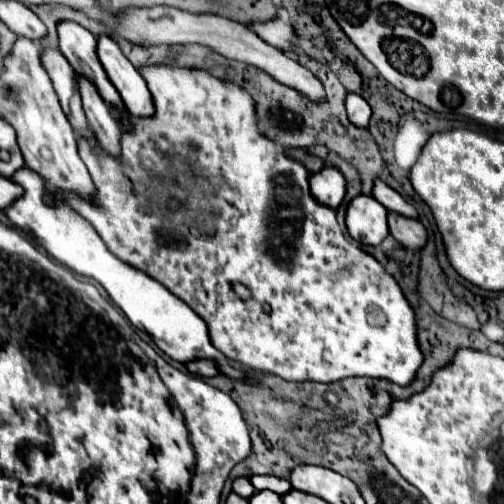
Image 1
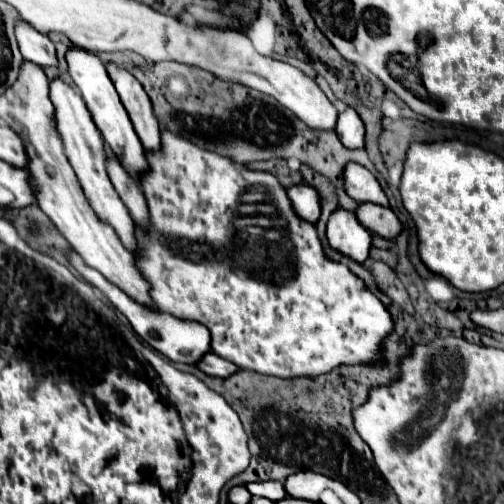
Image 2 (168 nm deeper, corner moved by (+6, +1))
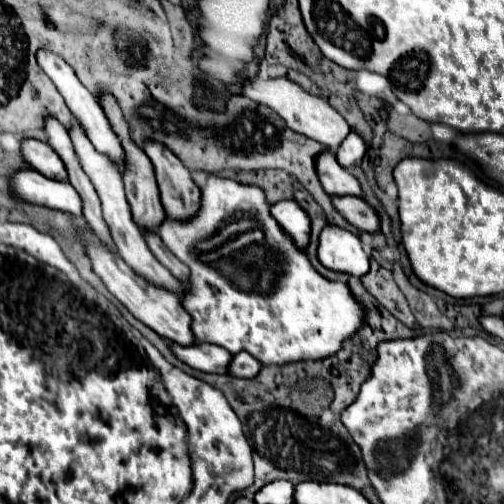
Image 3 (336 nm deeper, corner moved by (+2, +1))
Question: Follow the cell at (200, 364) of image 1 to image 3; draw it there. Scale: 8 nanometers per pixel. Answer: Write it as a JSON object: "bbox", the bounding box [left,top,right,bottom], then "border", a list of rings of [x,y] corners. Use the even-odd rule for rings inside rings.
{"bbox":[228,352,262,378],"border":[[[240,352],[236,356],[232,356],[230,366],[228,366],[228,374],[236,376],[236,378],[254,378],[260,372],[262,364],[252,358],[248,352]]]}

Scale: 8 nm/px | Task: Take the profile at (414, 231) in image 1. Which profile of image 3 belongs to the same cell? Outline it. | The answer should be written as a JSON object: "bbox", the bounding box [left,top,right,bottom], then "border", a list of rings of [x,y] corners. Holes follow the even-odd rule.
{"bbox":[332,196,380,234],"border":[[[334,196],[332,202],[338,208],[338,212],[352,226],[356,226],[358,230],[364,230],[364,232],[370,232],[370,234],[374,234],[374,232],[380,230],[380,216],[362,198],[356,198],[356,196],[340,196],[338,198],[338,196]]]}

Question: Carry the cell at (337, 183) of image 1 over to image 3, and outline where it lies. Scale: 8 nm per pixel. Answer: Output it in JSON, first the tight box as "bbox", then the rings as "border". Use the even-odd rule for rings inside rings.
{"bbox":[272,200,310,248],"border":[[[296,200],[276,202],[272,206],[272,216],[278,224],[292,236],[298,248],[306,248],[310,240],[310,216]]]}

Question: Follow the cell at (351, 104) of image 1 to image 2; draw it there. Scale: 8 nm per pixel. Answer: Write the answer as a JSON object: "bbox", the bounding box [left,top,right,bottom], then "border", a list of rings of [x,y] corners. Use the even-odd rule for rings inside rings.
{"bbox":[336,108,364,150],"border":[[[346,108],[346,110],[338,116],[336,134],[338,134],[340,142],[342,142],[348,150],[364,148],[364,124],[360,122],[360,116],[358,116],[352,108]]]}

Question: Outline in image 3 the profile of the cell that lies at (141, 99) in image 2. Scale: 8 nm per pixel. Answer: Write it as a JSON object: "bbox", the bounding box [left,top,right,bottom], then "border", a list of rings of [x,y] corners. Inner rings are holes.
{"bbox":[144,142,200,220],"border":[[[144,142],[144,152],[154,164],[160,200],[166,216],[186,220],[200,208],[200,188],[194,184],[188,168],[182,166],[176,154],[164,150],[158,142]]]}

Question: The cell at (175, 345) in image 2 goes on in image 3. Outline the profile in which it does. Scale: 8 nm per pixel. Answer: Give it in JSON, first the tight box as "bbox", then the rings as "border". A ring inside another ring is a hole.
{"bbox":[168,342,232,374],"border":[[[168,342],[168,348],[184,364],[212,374],[226,374],[228,370],[226,364],[232,358],[222,346],[206,342],[194,342],[192,346],[176,346],[176,342]]]}

